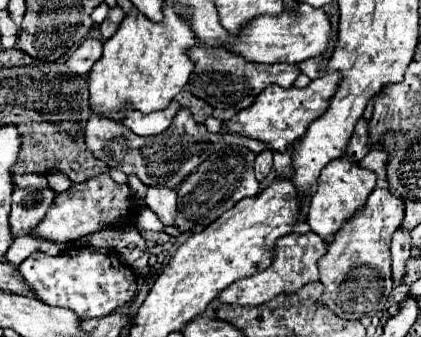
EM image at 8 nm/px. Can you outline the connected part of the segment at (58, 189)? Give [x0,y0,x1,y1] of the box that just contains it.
[47,173,71,193]

